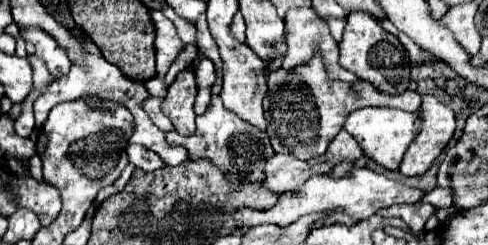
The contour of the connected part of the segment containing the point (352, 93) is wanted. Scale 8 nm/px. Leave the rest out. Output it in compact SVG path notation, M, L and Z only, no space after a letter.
M319 52L307 64L295 66L291 70L277 68L269 72L267 84L269 88L263 98L263 108L265 108L269 142L275 152L285 152L299 160L311 160L315 156L325 154L329 142L337 136L337 132L343 128L347 116L353 110L365 106L391 106L391 108L417 112L421 108L421 96L417 92L403 92L391 96L379 92L373 84L365 80L355 84L329 80L329 74L323 66L323 56Z

